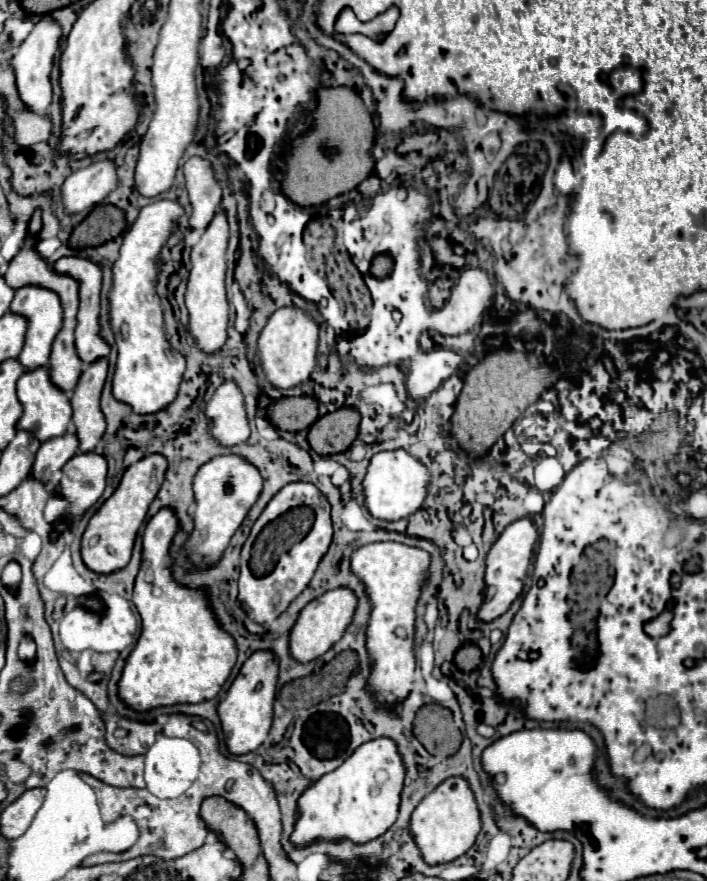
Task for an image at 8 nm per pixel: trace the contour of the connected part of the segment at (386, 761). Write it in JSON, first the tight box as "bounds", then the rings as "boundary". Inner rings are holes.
{"bounds":[290,736,404,844],"boundary":[[[388,736],[364,742],[340,768],[334,772],[324,774],[318,782],[314,782],[298,800],[298,820],[294,826],[294,832],[290,836],[296,844],[308,844],[318,838],[350,838],[354,842],[368,842],[376,836],[384,834],[398,816],[400,808],[400,792],[404,788],[404,760],[400,760],[400,752],[396,748],[396,742]]]}

